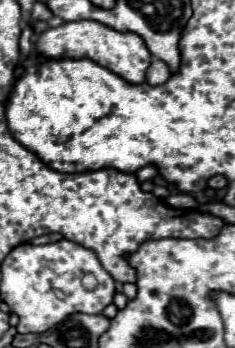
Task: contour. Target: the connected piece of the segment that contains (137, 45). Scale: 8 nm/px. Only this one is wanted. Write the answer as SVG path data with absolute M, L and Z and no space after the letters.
M96 20L64 22L58 28L48 28L36 42L36 52L46 58L90 58L96 64L112 70L130 84L142 84L146 80L146 68L150 66L152 54L144 40L134 32L118 32Z

